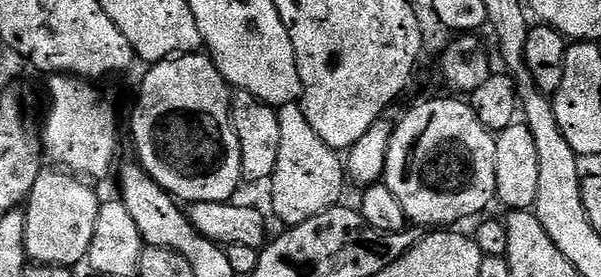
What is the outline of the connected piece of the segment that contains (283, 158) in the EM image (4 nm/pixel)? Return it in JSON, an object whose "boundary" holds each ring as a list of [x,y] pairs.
{"boundary":[[[292,101],[281,105],[277,112],[279,114],[278,124],[281,131],[278,138],[278,161],[275,162],[275,172],[268,179],[270,186],[270,196],[272,198],[272,208],[277,218],[285,227],[301,225],[302,222],[309,221],[314,215],[325,212],[326,209],[337,207],[341,203],[341,196],[346,185],[346,166],[343,159],[338,158],[339,153],[322,142],[314,128],[306,122],[305,112],[299,103]]]}

